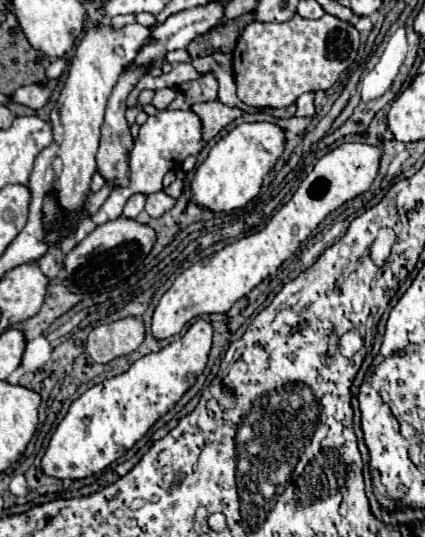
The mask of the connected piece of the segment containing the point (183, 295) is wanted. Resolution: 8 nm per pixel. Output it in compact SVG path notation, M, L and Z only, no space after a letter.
M344 143L344 145L336 147L334 151L324 155L314 165L314 169L308 173L308 177L300 183L298 191L292 195L292 199L286 205L280 207L280 211L270 219L270 223L262 231L258 231L254 235L248 235L248 237L244 237L244 239L240 239L232 245L226 245L222 251L216 251L214 255L210 255L210 257L194 263L190 269L182 271L176 277L176 281L172 283L172 287L162 295L162 299L158 301L158 305L154 309L154 317L152 317L152 335L154 335L154 339L162 341L162 339L168 339L172 335L178 335L182 331L182 327L198 315L226 313L238 299L248 295L260 281L264 281L268 275L274 275L278 271L278 267L318 227L320 221L324 221L334 209L338 209L346 201L350 201L356 195L370 189L370 185L372 185L372 181L376 179L376 173L378 173L380 153L382 151L378 151L378 147L370 147L370 145L364 145L364 143Z

